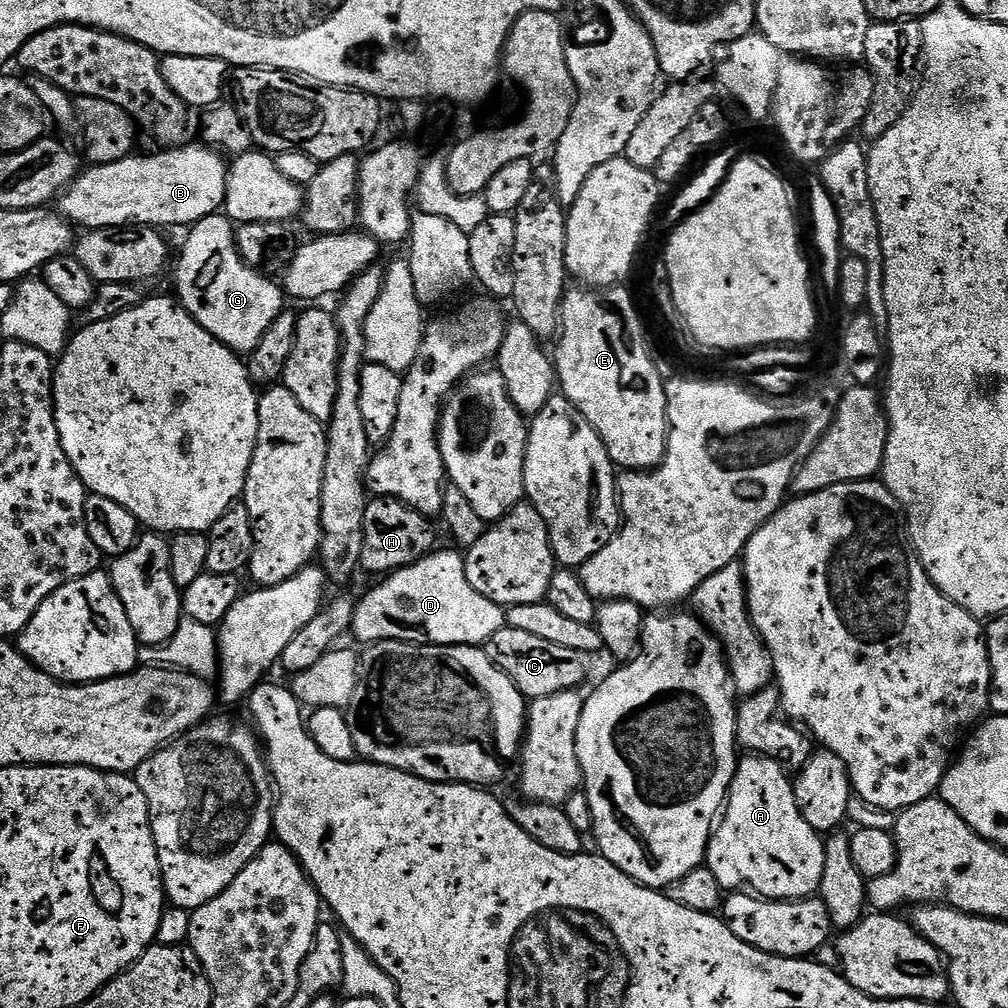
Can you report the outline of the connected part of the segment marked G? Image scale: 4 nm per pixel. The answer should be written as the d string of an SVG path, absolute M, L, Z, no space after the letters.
M216 213L191 225L178 262L179 303L216 340L237 354L250 354L262 334L285 309L286 294L263 273L254 271L238 254L233 221Z

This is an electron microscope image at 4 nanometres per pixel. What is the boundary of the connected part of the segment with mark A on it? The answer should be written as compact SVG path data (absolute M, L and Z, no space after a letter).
M748 754L737 763L736 777L728 787L728 798L722 815L708 841L706 866L725 890L747 890L765 900L806 900L815 897L822 882L822 866L826 866L824 840L802 818L796 801L793 781L788 780L779 759Z

